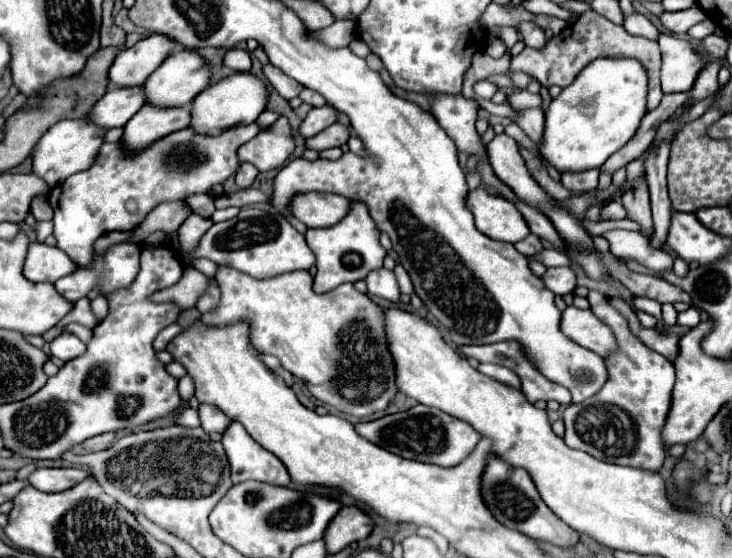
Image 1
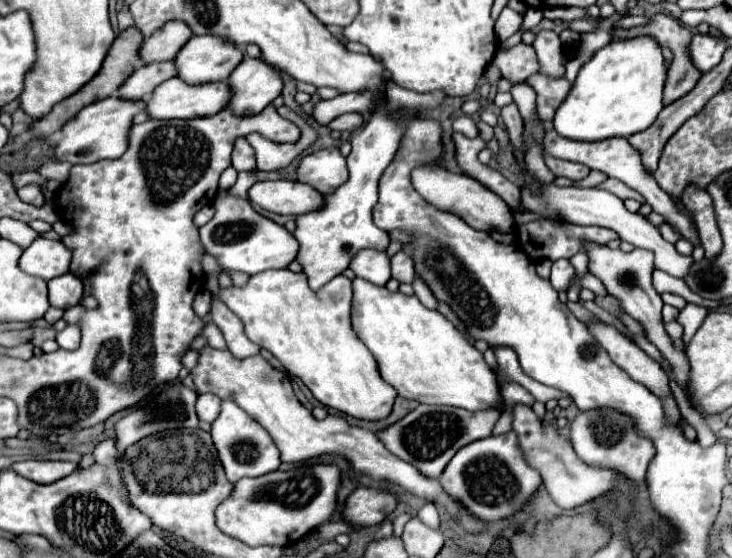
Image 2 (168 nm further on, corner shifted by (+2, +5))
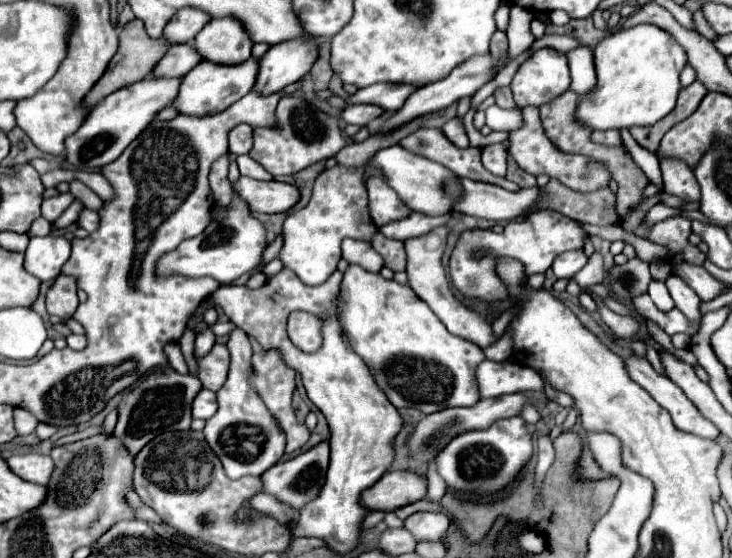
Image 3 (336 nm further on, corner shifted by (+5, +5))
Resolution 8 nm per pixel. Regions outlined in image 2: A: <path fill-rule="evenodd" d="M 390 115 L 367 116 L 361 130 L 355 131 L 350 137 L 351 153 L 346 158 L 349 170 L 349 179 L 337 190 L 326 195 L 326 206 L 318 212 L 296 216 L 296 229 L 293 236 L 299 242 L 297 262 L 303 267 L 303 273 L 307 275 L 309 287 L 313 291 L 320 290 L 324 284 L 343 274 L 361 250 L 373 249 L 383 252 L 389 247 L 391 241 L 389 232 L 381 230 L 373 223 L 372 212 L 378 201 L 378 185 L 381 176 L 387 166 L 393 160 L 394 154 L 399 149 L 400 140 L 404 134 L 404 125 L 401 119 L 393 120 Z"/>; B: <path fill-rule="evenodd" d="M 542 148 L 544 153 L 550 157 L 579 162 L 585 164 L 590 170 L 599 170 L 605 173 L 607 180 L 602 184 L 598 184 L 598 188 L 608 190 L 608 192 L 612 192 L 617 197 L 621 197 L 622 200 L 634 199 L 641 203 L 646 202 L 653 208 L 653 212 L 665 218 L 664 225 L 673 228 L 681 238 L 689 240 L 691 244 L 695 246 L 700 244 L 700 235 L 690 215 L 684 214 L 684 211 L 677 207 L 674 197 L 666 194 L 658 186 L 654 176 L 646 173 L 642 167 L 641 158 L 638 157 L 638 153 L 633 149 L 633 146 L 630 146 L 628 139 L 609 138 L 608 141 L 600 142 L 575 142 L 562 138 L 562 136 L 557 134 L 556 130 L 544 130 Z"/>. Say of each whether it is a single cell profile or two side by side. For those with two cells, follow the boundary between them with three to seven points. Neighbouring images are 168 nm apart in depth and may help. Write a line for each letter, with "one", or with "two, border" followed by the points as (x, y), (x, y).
A: one
B: two, border (607, 177), (615, 177), (635, 189), (644, 201)

